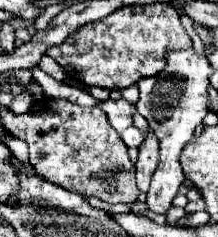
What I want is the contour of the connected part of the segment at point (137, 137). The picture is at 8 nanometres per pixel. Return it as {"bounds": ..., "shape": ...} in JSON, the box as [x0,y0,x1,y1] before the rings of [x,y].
{"bounds":[121,127,143,147],"shape":[[[127,127],[123,133],[121,133],[121,139],[127,147],[139,147],[143,143],[143,133],[137,129],[137,127]]]}

